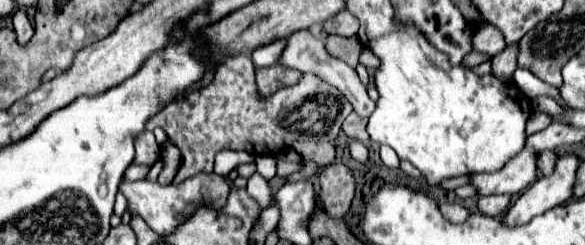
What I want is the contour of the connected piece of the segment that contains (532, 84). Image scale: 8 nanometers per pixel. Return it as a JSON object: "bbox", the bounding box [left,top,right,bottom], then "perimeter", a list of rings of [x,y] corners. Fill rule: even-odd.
{"bbox":[513,69,569,111],"perimeter":[[[517,69],[515,75],[513,75],[513,79],[515,79],[515,83],[519,85],[519,89],[523,89],[523,93],[525,93],[529,99],[537,99],[537,97],[551,97],[551,99],[555,99],[555,101],[557,101],[565,111],[569,109],[569,107],[565,105],[565,101],[561,99],[559,89],[555,89],[555,87],[543,83],[543,81],[537,79],[535,75],[531,75],[529,71],[525,71],[525,69]]]}

